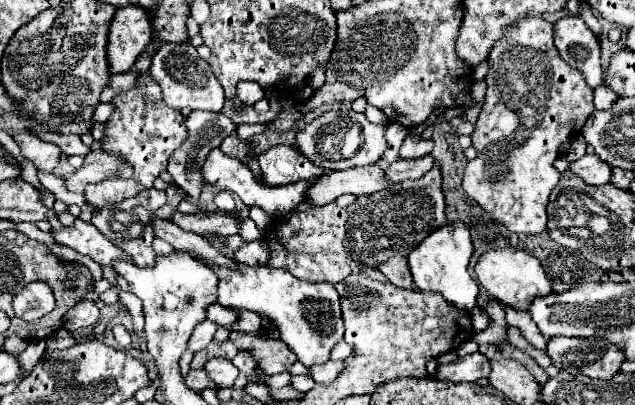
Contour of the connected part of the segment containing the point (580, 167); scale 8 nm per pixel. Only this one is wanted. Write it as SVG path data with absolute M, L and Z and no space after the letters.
M588 152L584 158L572 162L570 170L574 170L576 176L584 178L584 182L594 184L594 186L608 184L612 178L612 166L602 162L594 152Z

